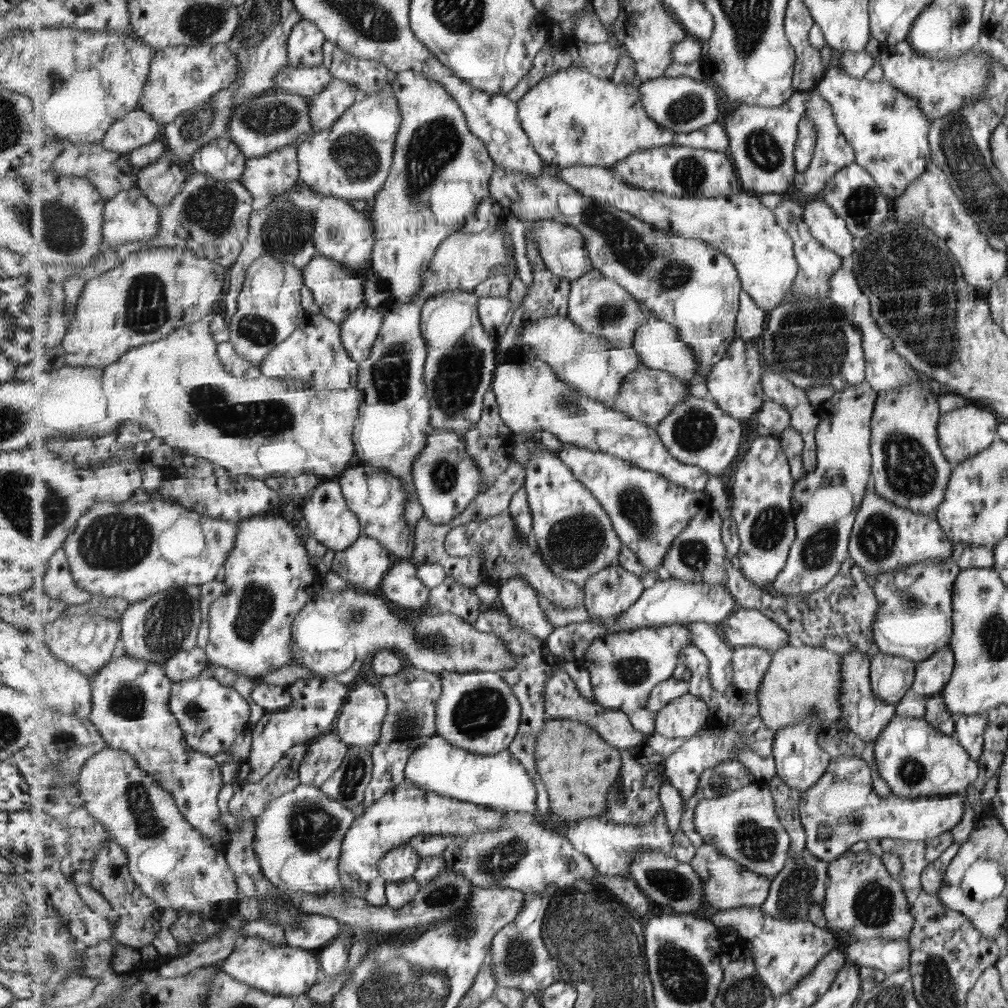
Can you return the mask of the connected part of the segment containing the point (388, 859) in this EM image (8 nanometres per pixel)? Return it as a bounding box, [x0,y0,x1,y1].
[378,844,422,882]

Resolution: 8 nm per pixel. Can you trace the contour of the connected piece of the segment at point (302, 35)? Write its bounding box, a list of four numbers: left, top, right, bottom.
[289,20,325,67]

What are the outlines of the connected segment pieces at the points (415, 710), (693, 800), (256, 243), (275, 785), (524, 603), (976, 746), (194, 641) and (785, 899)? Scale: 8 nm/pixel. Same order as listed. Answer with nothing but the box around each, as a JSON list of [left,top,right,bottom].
[[362,665,443,808],[682,759,760,848],[224,206,318,322],[229,743,307,817],[499,575,555,643],[954,714,987,760],[121,584,203,670],[761,850,830,921]]

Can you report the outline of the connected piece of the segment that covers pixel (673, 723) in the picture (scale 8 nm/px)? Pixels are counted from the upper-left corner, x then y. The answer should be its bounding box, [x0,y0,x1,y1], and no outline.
[655,692,711,738]

